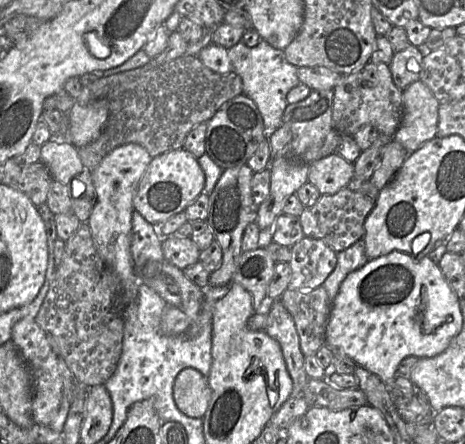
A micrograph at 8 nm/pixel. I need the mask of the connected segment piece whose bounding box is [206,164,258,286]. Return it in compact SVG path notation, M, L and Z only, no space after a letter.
M247 164L223 169L209 195L209 210L206 221L212 228L215 241L219 243L223 252L220 267L209 277L209 284L212 286L230 285L243 252L241 247L243 232L249 223L256 220L258 206L254 203L251 192L253 175L254 171Z

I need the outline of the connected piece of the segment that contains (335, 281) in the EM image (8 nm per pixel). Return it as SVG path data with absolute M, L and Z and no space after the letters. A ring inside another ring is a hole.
M358 240L344 251L337 253L337 264L335 269L326 278L323 286L333 301L337 296L344 279L353 271L360 269L369 261L365 251L365 241Z

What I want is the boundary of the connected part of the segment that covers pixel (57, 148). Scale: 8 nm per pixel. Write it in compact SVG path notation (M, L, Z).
M49 139L41 146L41 161L54 180L68 185L85 167L78 154L78 148L69 141Z

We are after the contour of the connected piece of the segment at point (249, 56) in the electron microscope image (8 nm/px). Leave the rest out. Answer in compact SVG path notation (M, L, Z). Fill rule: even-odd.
M242 39L228 49L232 71L237 73L243 84L243 94L252 99L263 118L264 135L269 141L271 135L282 125L282 116L287 107L288 92L301 82L298 67L289 63L282 49L277 49L260 39L255 47L247 46Z

